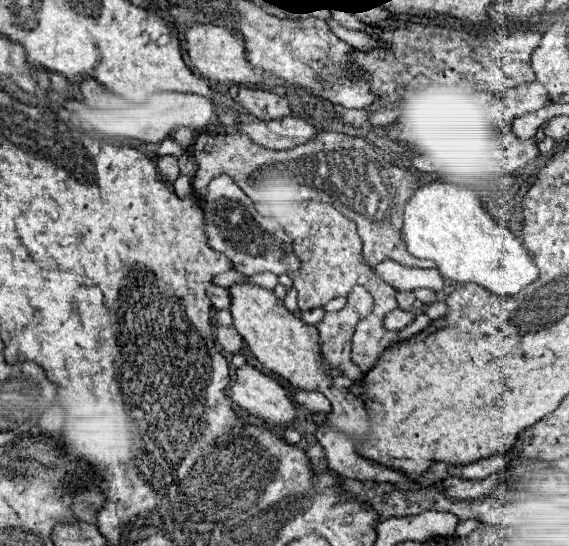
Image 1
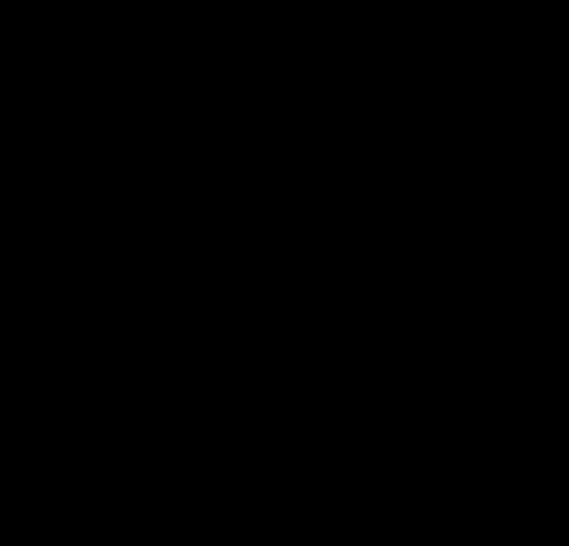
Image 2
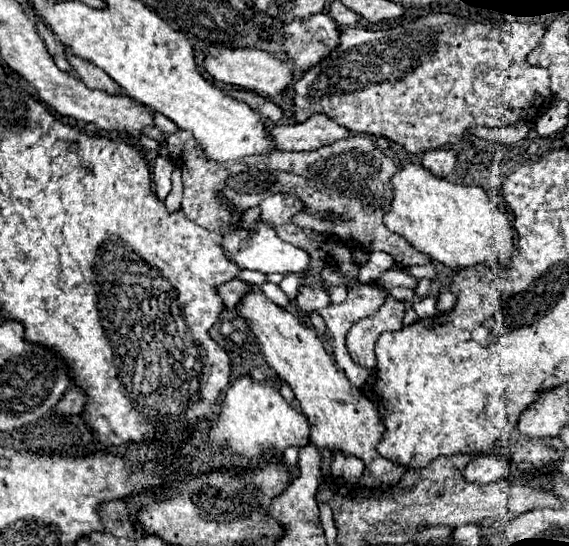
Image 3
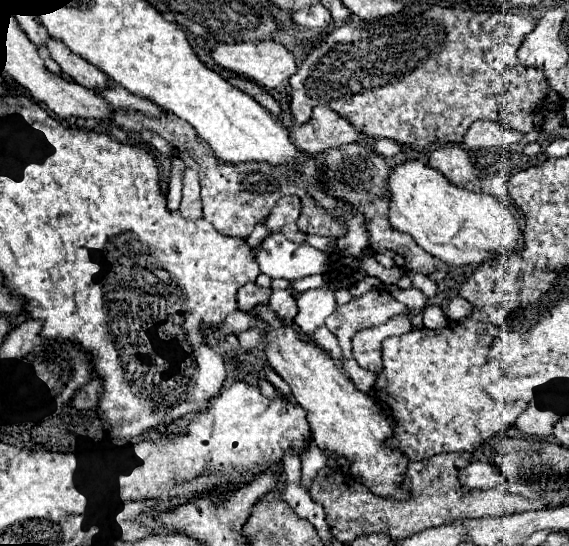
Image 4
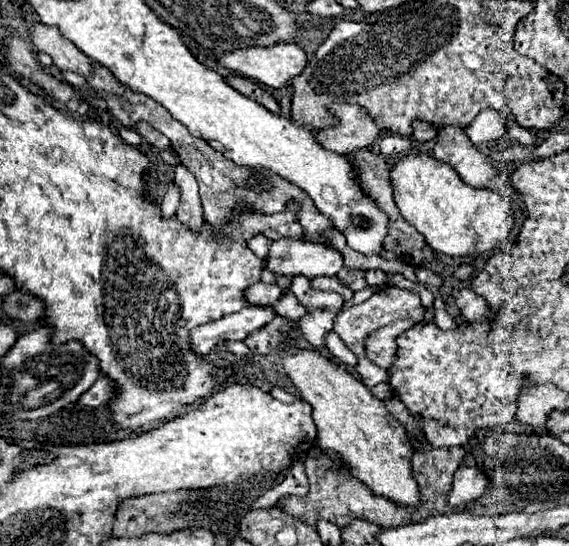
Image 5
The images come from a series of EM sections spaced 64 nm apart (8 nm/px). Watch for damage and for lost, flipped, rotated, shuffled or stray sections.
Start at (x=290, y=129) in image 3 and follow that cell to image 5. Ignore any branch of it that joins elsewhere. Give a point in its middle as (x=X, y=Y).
(x=355, y=133)

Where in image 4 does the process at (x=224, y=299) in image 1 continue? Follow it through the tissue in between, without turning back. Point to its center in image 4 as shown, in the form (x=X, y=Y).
(x=252, y=294)

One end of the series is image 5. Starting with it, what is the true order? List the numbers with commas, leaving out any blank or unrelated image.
5, 4, 3, 1

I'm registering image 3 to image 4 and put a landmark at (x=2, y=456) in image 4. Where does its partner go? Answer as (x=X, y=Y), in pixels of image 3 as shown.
(x=4, y=453)

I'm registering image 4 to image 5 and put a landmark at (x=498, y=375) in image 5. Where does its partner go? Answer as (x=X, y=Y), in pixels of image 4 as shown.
(x=495, y=380)

